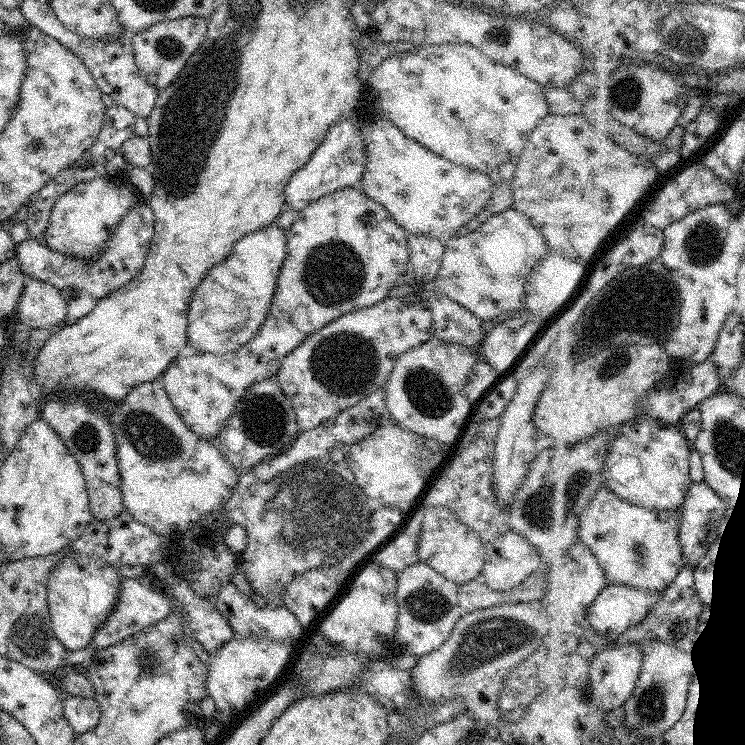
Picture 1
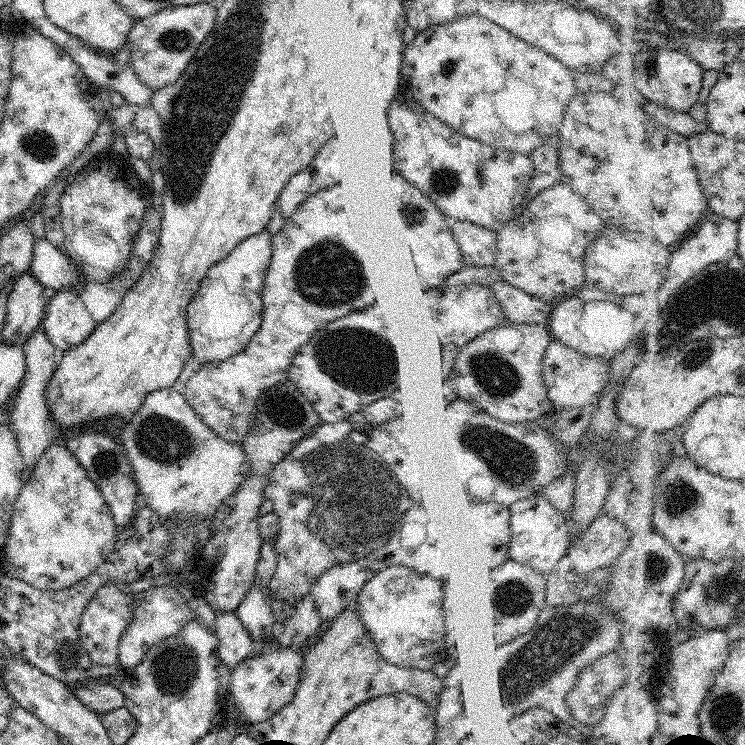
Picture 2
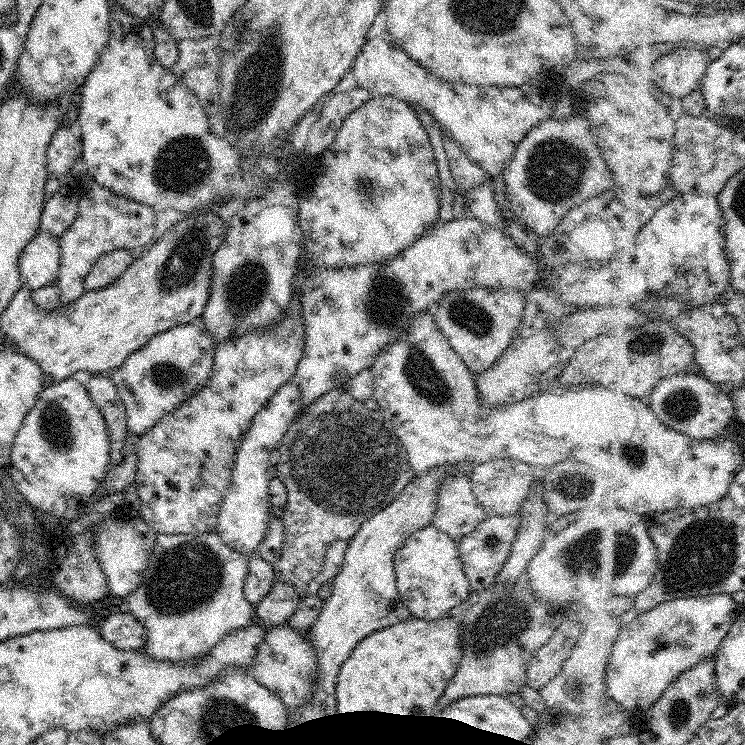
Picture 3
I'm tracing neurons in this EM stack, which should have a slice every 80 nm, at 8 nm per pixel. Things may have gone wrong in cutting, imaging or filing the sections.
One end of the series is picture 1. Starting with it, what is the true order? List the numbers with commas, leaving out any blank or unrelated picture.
1, 2, 3

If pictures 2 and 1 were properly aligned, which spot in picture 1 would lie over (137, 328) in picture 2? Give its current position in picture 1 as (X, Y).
(121, 319)

